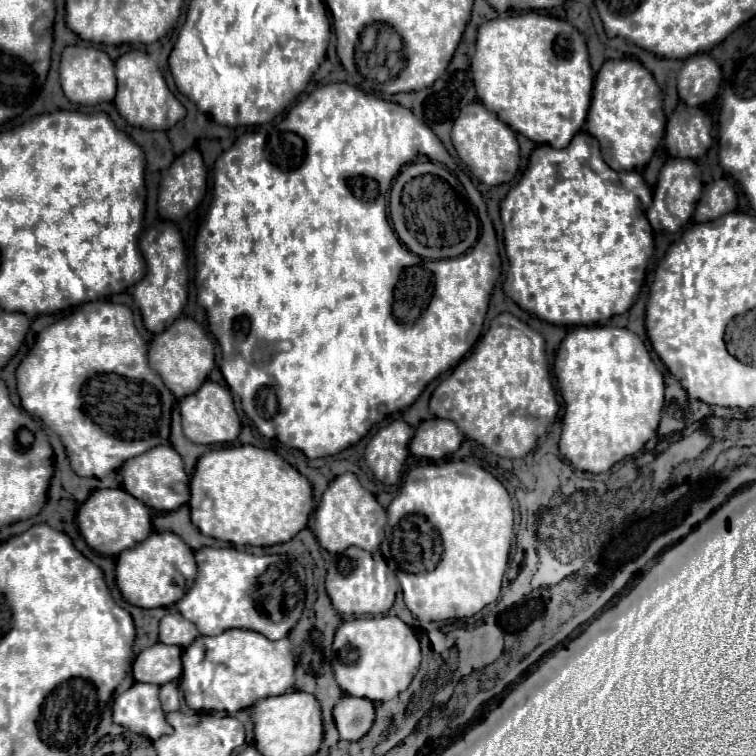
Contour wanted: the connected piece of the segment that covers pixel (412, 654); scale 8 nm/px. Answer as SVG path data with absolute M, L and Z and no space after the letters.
M391 615L345 621L335 633L333 651L333 671L339 687L353 697L365 697L369 701L389 701L397 697L409 687L421 663L419 639L413 629Z

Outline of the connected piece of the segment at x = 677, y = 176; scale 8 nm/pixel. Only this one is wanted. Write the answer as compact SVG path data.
M671 159L663 165L654 189L653 203L647 210L647 218L655 231L679 231L692 217L700 199L703 184L699 167L691 159Z

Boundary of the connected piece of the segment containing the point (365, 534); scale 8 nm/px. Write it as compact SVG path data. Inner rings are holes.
M343 473L335 477L325 489L323 499L311 519L311 529L319 539L321 547L327 549L329 553L341 553L351 545L375 553L381 545L385 523L387 523L385 509L377 503L375 495L363 489L353 473Z

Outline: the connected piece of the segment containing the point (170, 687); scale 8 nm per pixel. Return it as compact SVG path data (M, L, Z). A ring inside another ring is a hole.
M165 683L161 687L161 705L165 709L165 713L171 713L171 711L177 711L179 709L179 689L177 689L177 683Z

